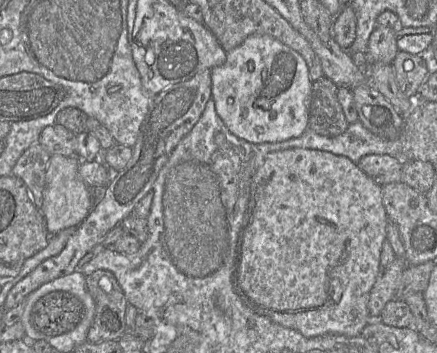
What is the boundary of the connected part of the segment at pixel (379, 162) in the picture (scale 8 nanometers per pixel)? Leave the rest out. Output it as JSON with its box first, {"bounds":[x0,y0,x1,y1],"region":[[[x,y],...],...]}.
{"bounds":[357,154,403,186],"region":[[[369,154],[362,157],[357,165],[381,186],[401,182],[403,164],[390,155]]]}

